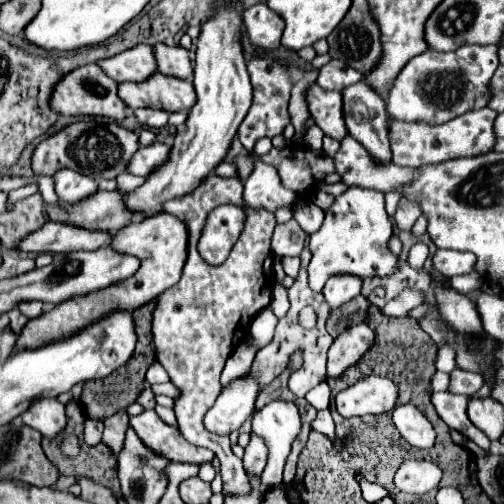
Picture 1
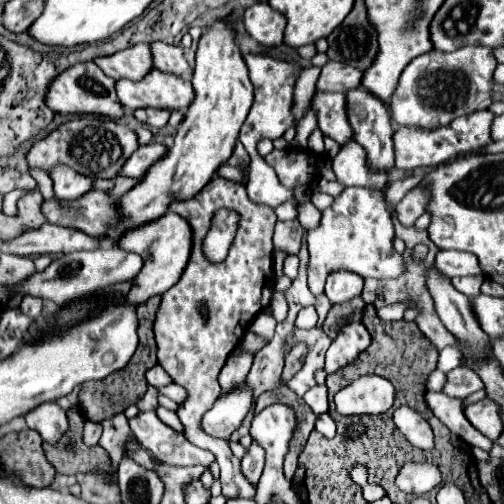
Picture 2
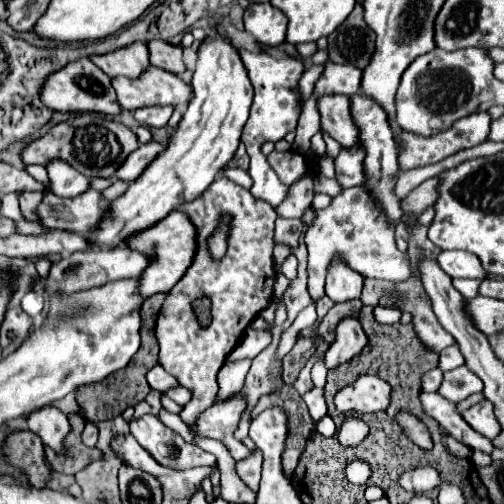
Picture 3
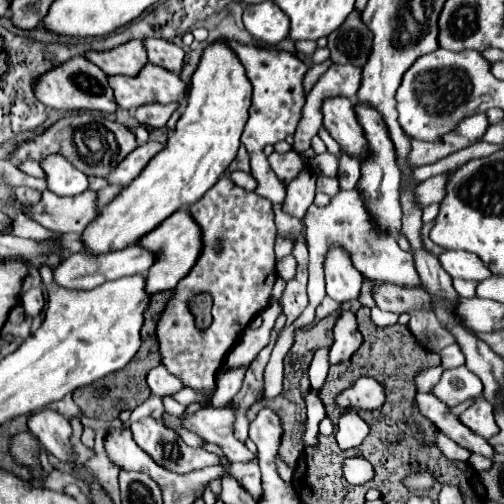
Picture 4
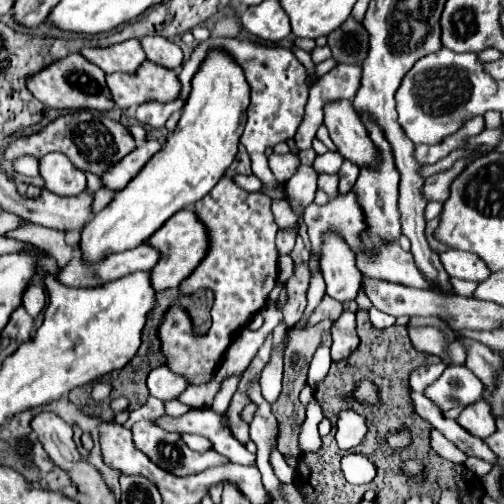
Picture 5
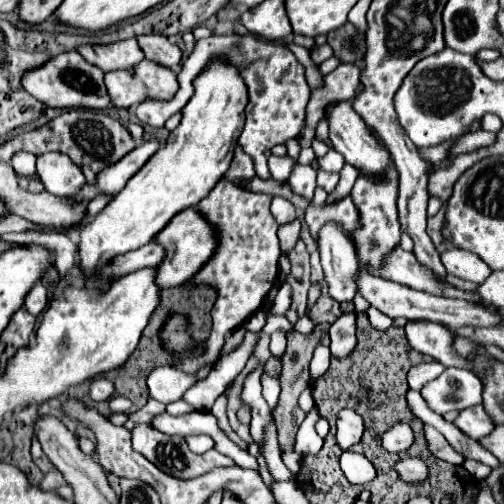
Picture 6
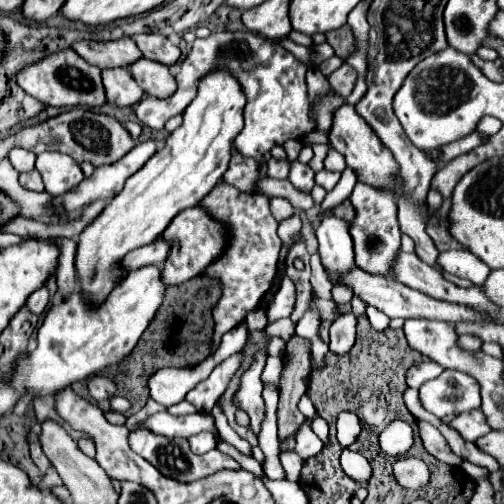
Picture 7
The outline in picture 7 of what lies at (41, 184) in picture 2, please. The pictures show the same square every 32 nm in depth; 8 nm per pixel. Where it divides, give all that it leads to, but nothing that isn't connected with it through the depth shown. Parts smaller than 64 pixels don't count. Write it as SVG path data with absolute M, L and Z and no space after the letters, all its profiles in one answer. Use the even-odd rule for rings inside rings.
M16 148L10 152L8 160L12 162L12 166L22 174L22 172L32 172L34 170L34 162L36 162L36 156L28 150L22 150L22 148Z

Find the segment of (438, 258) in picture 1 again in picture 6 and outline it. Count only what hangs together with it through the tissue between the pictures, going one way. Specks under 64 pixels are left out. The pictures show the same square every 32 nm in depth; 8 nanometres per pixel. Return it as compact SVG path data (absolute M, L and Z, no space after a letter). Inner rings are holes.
M452 248L452 250L442 252L440 260L442 260L448 274L454 274L462 280L472 280L476 284L482 284L492 272L476 254L460 250L460 248Z

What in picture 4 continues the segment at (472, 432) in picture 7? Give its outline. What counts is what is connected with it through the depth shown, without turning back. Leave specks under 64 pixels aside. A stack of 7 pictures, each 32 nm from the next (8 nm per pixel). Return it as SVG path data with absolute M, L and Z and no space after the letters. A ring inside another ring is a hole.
M484 398L474 402L468 410L464 410L460 414L460 420L464 420L464 424L468 428L472 428L472 432L476 432L476 434L480 434L484 438L492 438L498 432L498 424L494 420L494 408Z

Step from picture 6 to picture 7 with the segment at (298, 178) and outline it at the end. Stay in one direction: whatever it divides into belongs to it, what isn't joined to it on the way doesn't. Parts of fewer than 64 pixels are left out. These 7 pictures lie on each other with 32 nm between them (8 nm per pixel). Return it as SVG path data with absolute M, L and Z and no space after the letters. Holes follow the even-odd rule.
M298 160L292 162L292 172L288 180L300 190L300 192L312 192L314 188L314 170L308 164L300 164Z

